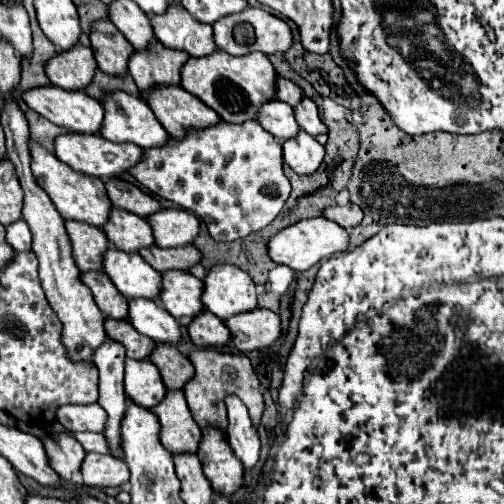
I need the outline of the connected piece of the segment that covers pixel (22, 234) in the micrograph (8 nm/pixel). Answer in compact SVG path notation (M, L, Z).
M17 220L7 226L7 242L17 252L31 252L31 230L25 220Z

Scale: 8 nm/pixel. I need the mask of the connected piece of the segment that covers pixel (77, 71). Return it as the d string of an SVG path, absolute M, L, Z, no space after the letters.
M77 44L71 50L59 52L47 62L49 80L63 90L85 90L97 72L97 60L93 50Z

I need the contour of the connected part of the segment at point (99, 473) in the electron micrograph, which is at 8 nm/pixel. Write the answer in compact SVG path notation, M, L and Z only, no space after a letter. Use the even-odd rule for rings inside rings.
M89 452L83 460L81 474L85 484L95 488L119 488L129 480L129 468L125 460L113 454Z

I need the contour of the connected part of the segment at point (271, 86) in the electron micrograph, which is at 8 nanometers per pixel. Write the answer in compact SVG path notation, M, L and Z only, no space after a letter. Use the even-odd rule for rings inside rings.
M217 50L213 56L189 58L189 62L183 66L181 76L183 76L181 86L189 94L203 100L229 124L243 124L247 120L257 120L259 108L263 108L267 100L277 98L275 96L277 70L263 52L251 52L247 56L235 58L223 50Z

